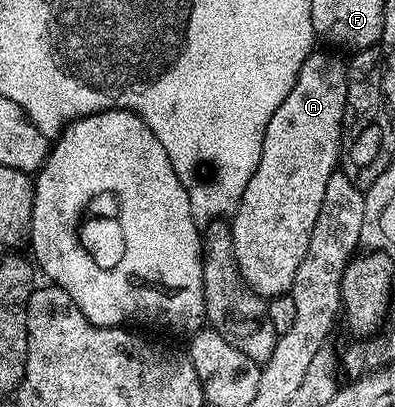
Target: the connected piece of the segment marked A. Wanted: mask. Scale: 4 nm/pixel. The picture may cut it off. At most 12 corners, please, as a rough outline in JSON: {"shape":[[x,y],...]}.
{"shape":[[315,50],[229,221],[287,295],[340,164],[346,64]]}

